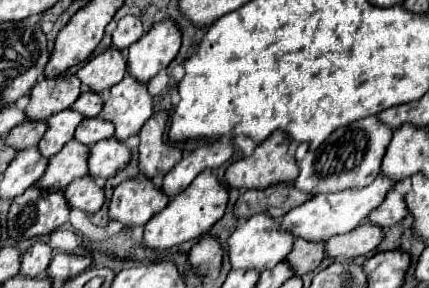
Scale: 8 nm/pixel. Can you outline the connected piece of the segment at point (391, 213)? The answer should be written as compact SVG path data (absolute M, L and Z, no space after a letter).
M391 190L387 194L387 198L383 200L383 204L369 214L369 222L379 224L381 228L389 228L397 222L401 222L405 216L409 214L407 204L405 204L405 196L399 194L397 190Z

